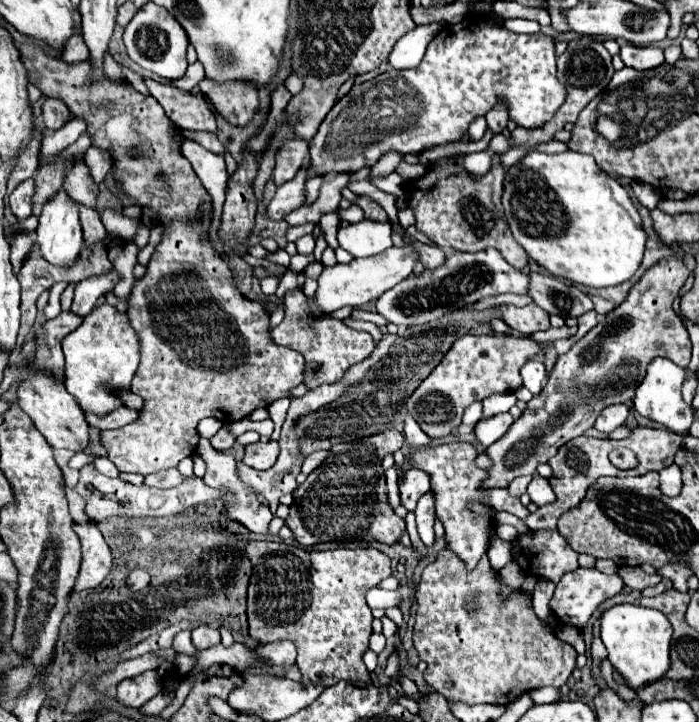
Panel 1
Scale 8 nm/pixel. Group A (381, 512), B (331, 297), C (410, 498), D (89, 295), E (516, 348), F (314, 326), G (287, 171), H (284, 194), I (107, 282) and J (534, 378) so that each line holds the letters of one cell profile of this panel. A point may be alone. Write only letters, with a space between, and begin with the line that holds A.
A
B
C
D I
E
F
G
H
J

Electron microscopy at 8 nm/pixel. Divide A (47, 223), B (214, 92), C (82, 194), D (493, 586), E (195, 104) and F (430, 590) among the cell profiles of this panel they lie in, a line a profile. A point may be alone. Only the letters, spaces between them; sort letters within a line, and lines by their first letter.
A
B
C
D F
E

